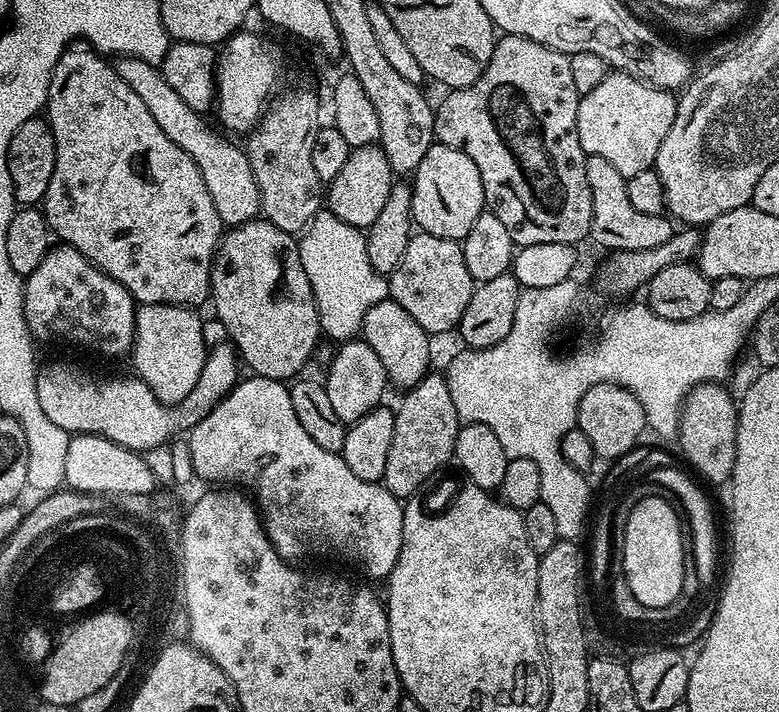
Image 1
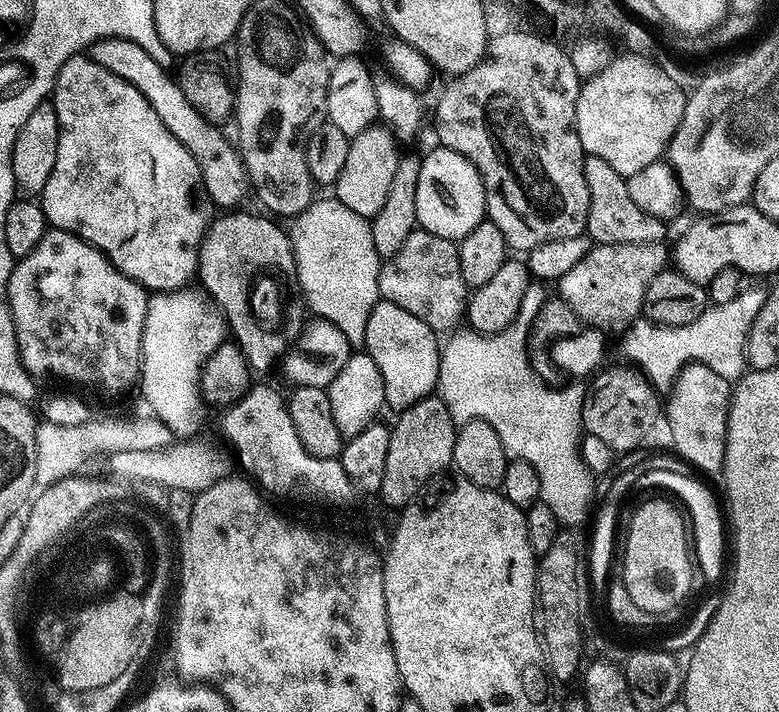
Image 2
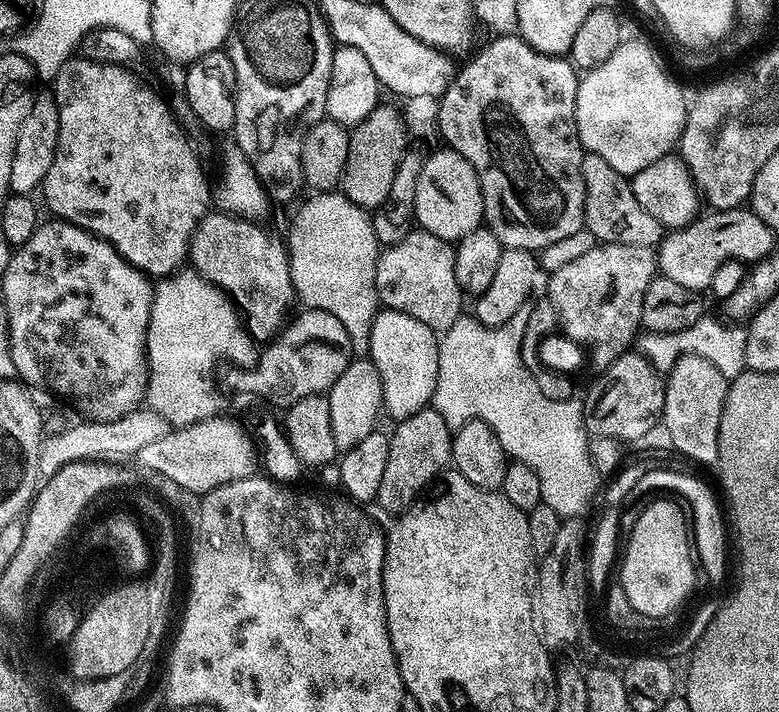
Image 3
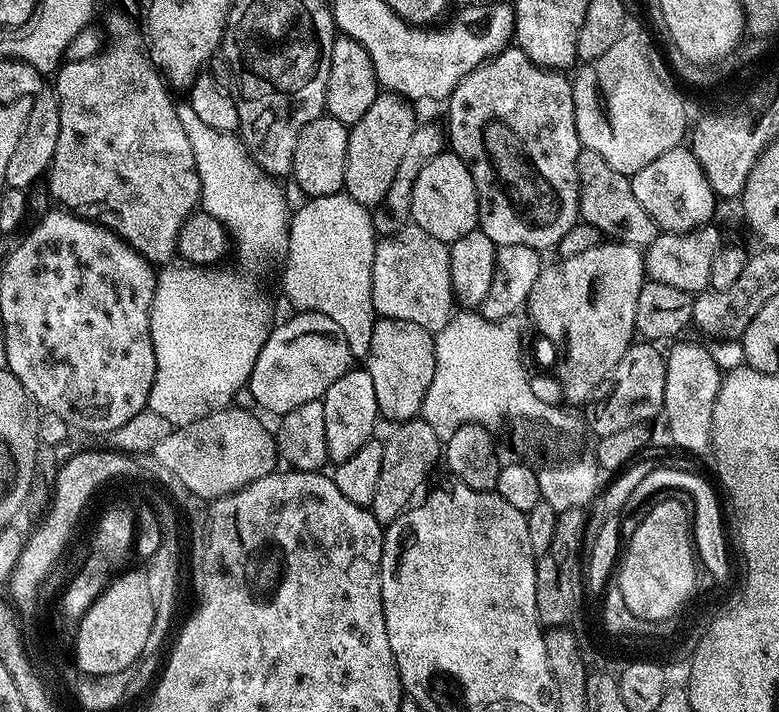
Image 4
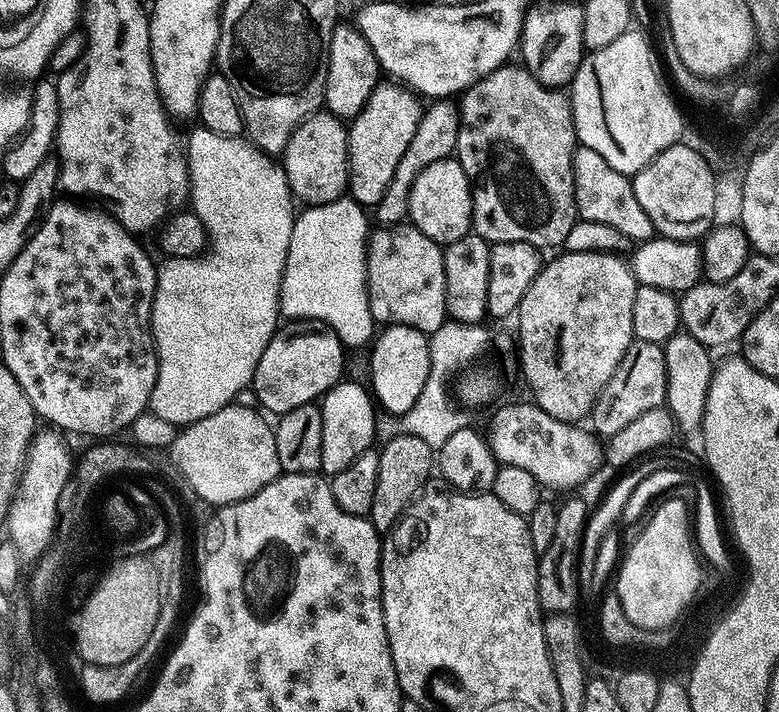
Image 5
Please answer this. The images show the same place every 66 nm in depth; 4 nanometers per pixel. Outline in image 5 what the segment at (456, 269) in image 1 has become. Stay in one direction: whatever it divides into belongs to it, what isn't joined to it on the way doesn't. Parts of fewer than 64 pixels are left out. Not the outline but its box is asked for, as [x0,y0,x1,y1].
[368,222,449,334]

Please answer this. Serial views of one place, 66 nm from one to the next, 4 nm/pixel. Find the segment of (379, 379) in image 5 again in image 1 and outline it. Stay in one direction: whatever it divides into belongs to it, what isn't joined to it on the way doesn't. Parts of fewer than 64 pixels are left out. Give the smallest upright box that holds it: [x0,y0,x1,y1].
[361,298,430,390]

